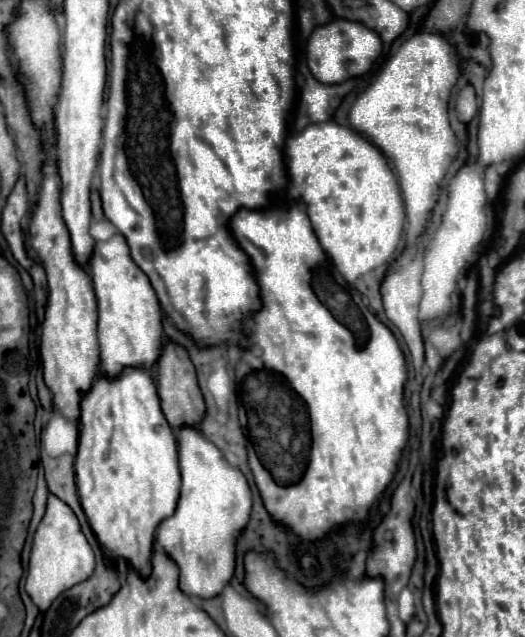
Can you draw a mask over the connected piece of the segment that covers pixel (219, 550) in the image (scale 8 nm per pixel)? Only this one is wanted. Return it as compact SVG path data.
M197 427L179 429L177 445L179 445L179 467L181 467L181 481L183 481L181 497L175 513L157 527L157 543L167 553L167 557L171 557L177 563L181 591L189 597L213 599L225 589L225 585L231 581L235 573L237 539L245 531L251 517L251 489L243 473L231 467L223 459L221 451L209 439L205 439Z

